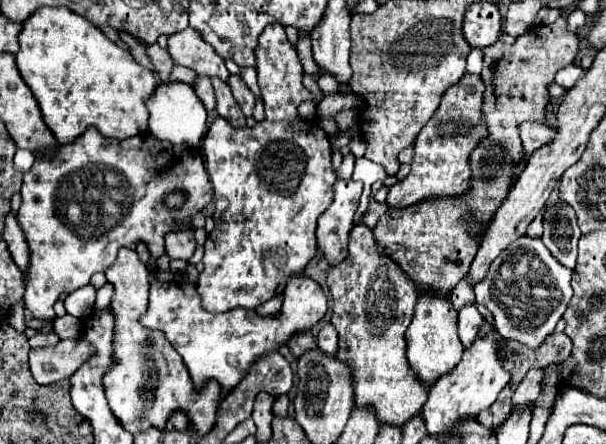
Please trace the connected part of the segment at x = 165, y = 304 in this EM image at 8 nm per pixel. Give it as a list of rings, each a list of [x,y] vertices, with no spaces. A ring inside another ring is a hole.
[[[153,272],[149,290],[149,308],[141,318],[147,328],[161,330],[173,348],[185,360],[195,388],[201,388],[207,380],[215,378],[221,384],[223,396],[227,396],[245,376],[251,362],[269,350],[277,350],[281,342],[295,332],[313,328],[327,312],[327,296],[313,278],[291,278],[283,290],[283,306],[277,318],[255,318],[255,310],[235,308],[225,314],[211,314],[201,308],[195,284],[185,274]]]

